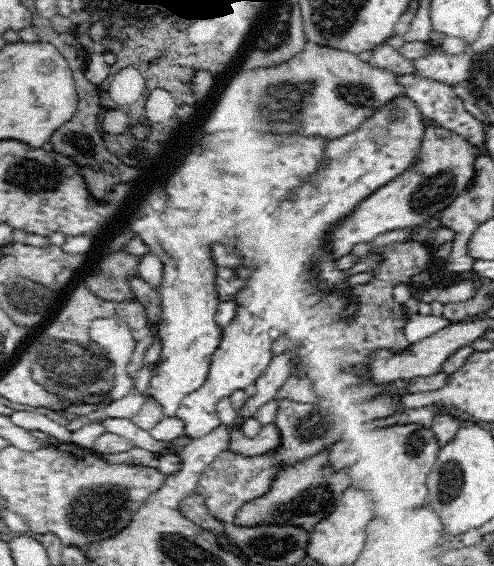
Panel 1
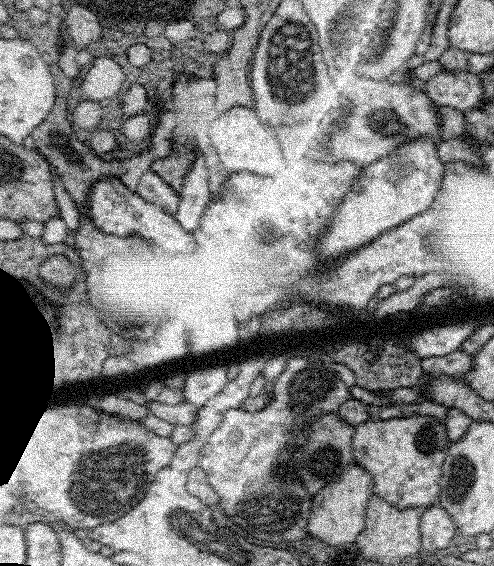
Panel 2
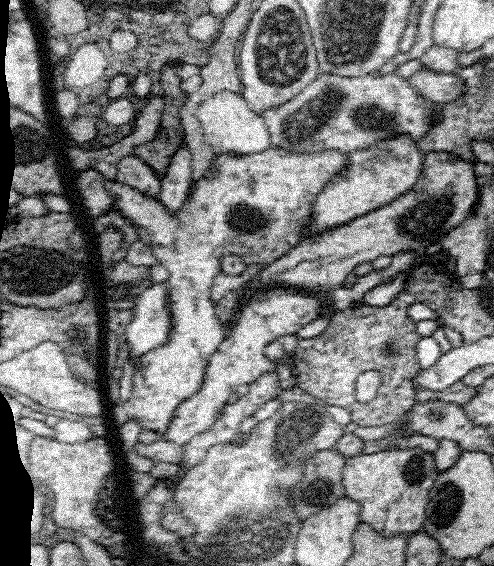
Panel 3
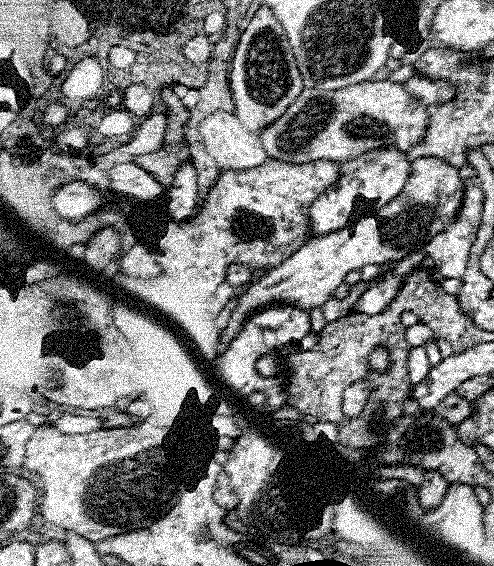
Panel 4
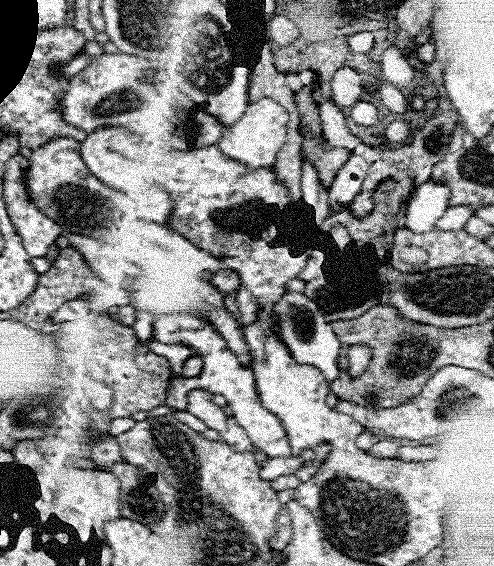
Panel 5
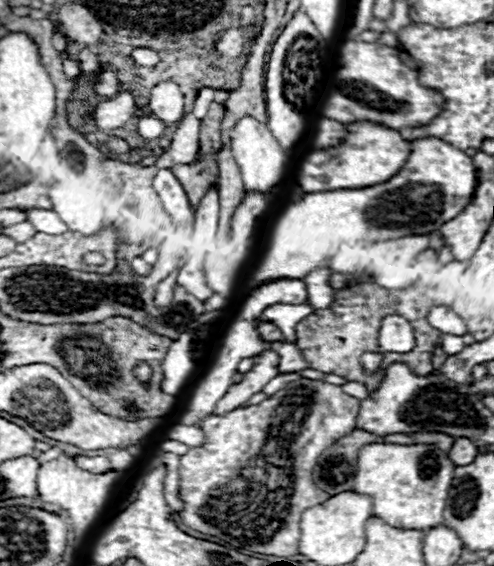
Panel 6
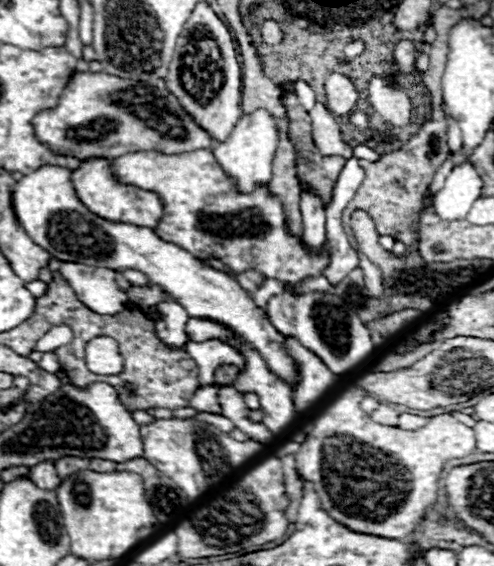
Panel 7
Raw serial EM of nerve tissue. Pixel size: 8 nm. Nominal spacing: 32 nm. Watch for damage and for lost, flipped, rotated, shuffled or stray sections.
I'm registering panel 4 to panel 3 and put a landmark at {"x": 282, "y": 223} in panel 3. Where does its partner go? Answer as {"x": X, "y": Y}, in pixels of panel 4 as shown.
{"x": 280, "y": 232}

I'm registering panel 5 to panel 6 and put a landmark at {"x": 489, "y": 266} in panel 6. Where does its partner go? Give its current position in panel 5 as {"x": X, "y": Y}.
{"x": 12, "y": 263}

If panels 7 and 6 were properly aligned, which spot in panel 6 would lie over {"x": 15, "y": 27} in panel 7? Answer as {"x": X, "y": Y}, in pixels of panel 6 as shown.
{"x": 462, "y": 6}

